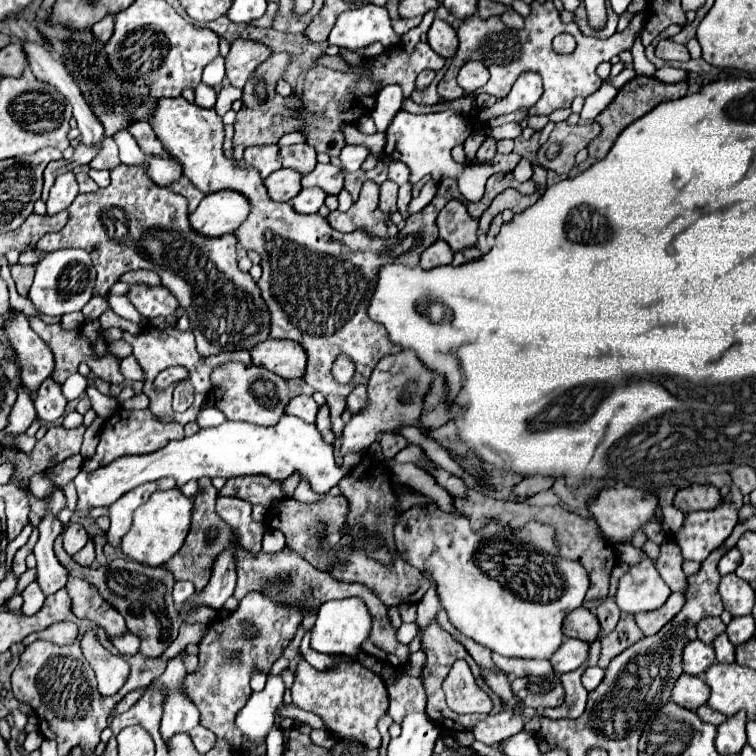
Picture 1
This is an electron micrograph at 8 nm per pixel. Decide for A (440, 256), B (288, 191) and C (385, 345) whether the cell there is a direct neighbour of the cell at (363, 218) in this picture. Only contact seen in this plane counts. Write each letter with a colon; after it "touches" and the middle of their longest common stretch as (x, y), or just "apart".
A: apart
B: apart
C: touches (358, 230)

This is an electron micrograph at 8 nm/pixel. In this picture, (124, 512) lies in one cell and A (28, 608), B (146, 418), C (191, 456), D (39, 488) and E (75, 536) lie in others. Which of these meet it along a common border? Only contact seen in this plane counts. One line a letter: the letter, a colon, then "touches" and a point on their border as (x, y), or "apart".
A: apart
B: apart
C: touches (144, 483)
D: apart
E: apart

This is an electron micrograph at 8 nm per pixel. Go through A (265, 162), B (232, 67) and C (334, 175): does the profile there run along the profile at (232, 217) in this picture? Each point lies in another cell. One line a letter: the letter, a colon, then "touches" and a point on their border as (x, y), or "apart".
A: apart
B: apart
C: apart

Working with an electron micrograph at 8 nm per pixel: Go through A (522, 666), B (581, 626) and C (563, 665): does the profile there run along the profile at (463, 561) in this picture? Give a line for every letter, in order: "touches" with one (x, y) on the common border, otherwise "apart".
A: touches (519, 657)
B: touches (563, 620)
C: touches (556, 649)

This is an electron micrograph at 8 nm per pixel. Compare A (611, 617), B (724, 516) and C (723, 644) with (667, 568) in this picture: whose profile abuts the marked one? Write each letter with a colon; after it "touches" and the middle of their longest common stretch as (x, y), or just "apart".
A: apart
B: touches (679, 548)
C: apart

